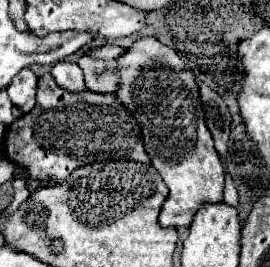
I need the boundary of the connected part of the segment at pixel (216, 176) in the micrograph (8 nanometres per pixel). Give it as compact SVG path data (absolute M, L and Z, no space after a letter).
M147 37L119 57L119 79L121 87L115 97L135 115L143 131L145 151L169 187L159 225L189 227L203 203L223 203L225 189L225 167L205 125L195 73L173 49Z

